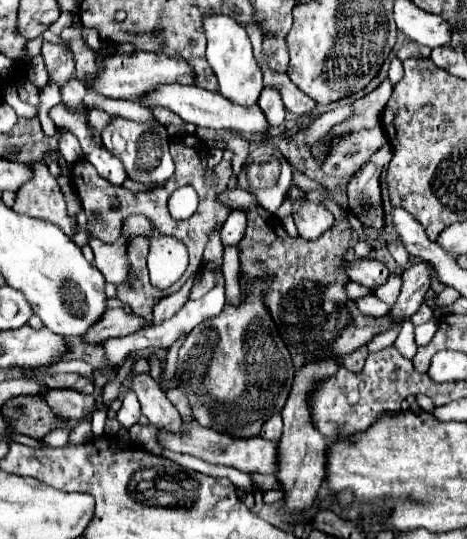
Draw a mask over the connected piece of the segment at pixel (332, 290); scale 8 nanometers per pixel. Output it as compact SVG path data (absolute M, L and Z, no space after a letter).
M239 186L227 188L217 196L217 200L231 210L245 212L247 216L247 230L239 242L239 282L243 284L243 294L251 296L251 284L263 282L265 276L275 276L275 280L263 290L263 304L277 324L295 368L329 356L343 358L367 344L373 336L395 326L389 316L373 318L363 314L345 292L345 286L351 282L345 274L345 254L353 248L347 214L335 222L331 232L309 242L303 238L291 240L281 220L275 214L269 214L249 190Z

